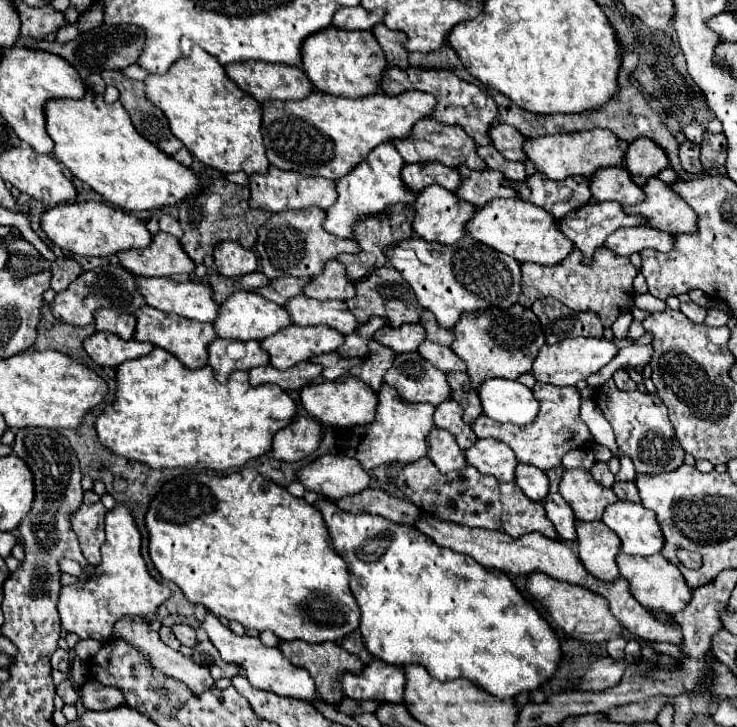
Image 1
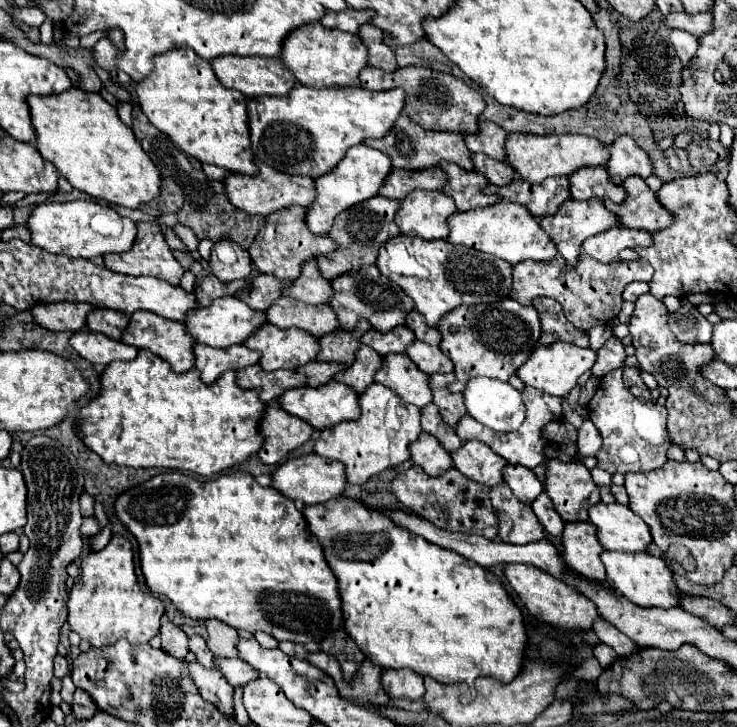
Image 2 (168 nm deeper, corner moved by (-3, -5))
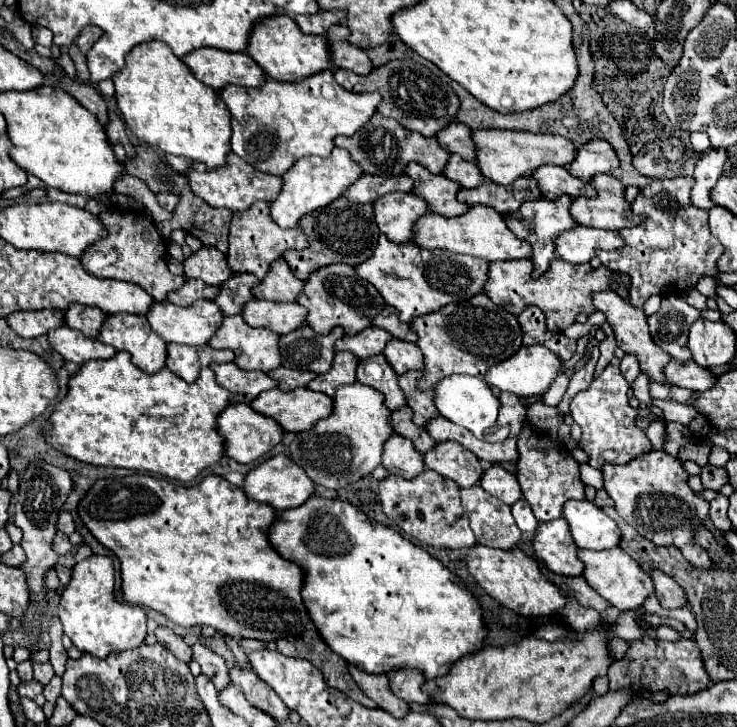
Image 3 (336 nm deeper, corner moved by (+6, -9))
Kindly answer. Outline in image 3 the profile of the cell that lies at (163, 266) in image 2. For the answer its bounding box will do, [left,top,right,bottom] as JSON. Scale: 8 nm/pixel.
[80,211,184,301]

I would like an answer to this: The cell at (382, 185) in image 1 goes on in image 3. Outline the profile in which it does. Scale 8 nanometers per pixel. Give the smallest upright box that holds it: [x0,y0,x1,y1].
[270,147,364,229]

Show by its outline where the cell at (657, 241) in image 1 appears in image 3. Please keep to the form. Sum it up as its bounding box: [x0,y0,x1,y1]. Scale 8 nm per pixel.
[556,225,624,263]

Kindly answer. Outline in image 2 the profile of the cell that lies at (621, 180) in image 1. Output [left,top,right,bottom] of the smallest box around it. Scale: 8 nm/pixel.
[569,167,625,203]

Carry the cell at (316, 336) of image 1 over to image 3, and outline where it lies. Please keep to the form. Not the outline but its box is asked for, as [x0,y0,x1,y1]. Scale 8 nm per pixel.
[210,315,282,371]

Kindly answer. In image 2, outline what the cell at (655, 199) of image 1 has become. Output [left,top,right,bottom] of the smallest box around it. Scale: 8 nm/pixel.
[603,177,671,231]

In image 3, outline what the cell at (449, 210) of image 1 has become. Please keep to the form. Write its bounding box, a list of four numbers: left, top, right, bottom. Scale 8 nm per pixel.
[374,193,428,243]

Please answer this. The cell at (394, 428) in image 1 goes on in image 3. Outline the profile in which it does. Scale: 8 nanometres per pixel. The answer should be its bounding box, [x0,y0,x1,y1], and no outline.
[290,383,394,489]

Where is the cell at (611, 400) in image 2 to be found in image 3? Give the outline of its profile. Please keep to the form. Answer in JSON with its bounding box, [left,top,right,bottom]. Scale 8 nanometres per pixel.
[570,365,656,469]

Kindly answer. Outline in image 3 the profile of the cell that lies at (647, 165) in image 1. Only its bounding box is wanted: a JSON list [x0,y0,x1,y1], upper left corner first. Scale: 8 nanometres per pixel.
[568,139,620,181]

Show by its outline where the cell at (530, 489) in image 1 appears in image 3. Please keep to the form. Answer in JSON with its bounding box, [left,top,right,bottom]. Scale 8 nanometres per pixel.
[480,465,522,505]

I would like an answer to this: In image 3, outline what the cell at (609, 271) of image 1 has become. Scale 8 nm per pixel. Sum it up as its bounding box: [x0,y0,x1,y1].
[486,259,630,333]

